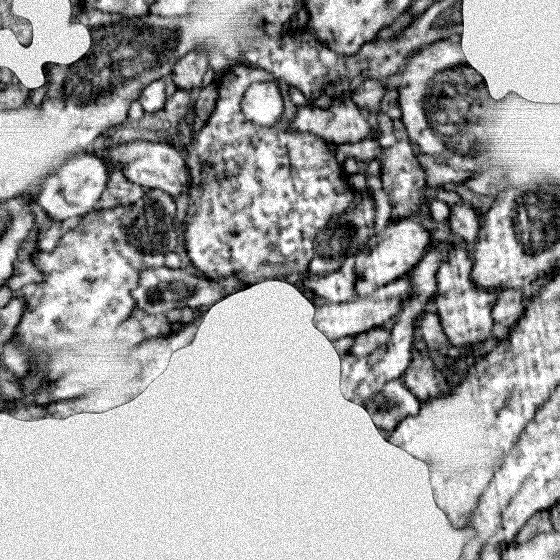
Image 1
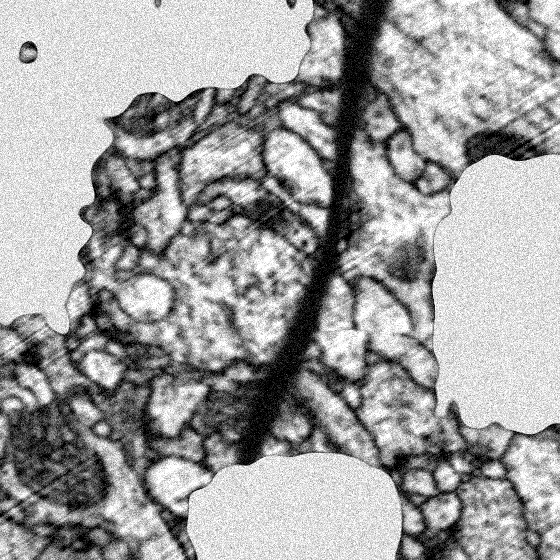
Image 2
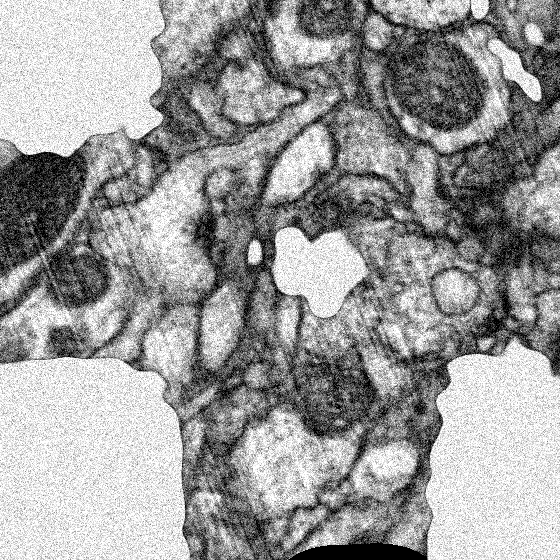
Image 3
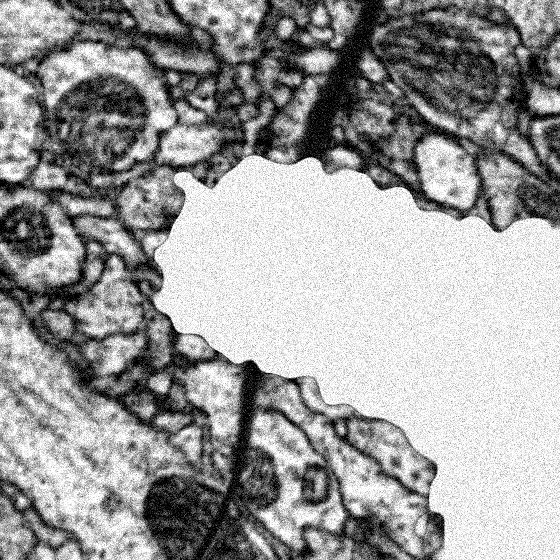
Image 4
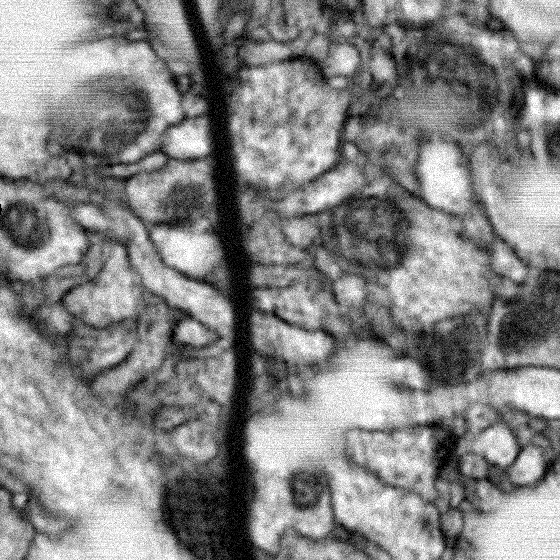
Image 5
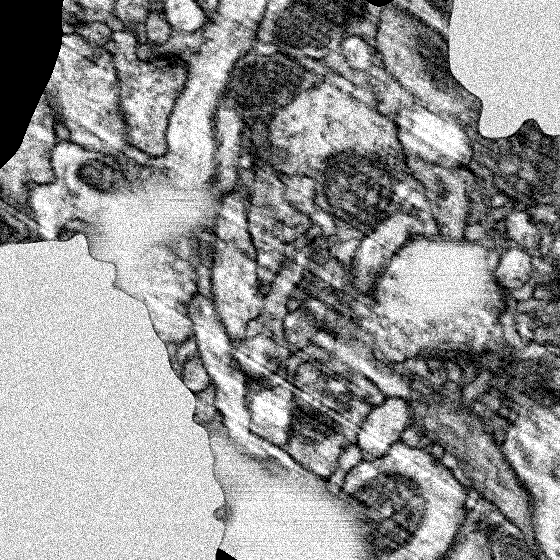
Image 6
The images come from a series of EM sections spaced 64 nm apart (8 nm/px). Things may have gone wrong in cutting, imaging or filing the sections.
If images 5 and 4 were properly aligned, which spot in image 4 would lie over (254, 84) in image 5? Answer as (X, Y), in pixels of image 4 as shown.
(309, 92)

